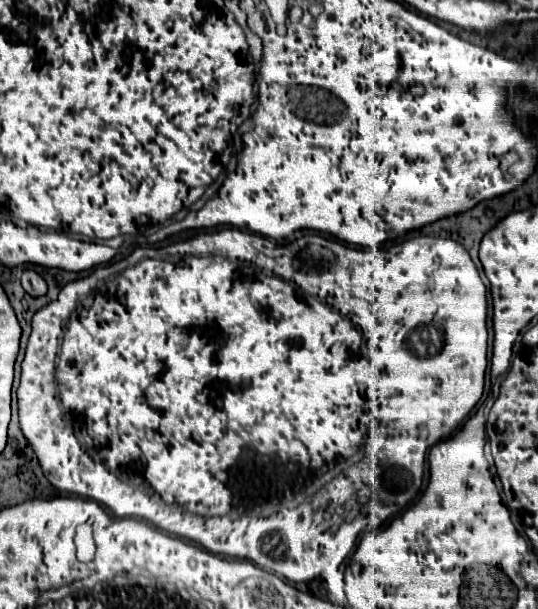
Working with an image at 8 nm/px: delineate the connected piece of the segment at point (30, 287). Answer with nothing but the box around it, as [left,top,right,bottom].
[20,268,46,296]

